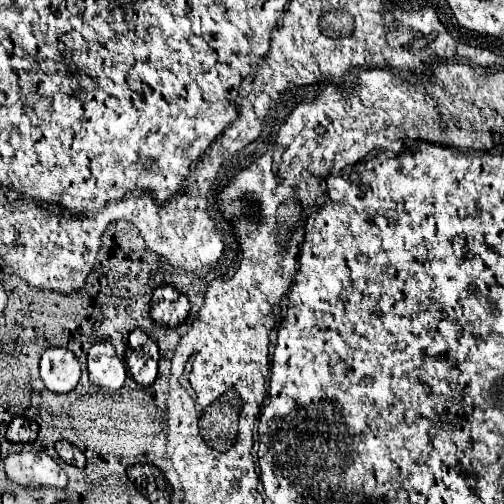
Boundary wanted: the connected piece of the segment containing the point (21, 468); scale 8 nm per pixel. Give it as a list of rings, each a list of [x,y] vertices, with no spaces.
[[[24,449],[20,453],[10,453],[4,459],[6,475],[20,485],[48,485],[48,487],[66,487],[66,473],[62,467],[44,451]]]

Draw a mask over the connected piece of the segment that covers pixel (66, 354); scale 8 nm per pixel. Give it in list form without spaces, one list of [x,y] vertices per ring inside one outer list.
[[[50,347],[40,359],[40,377],[50,391],[68,393],[80,381],[80,363],[72,351]]]

